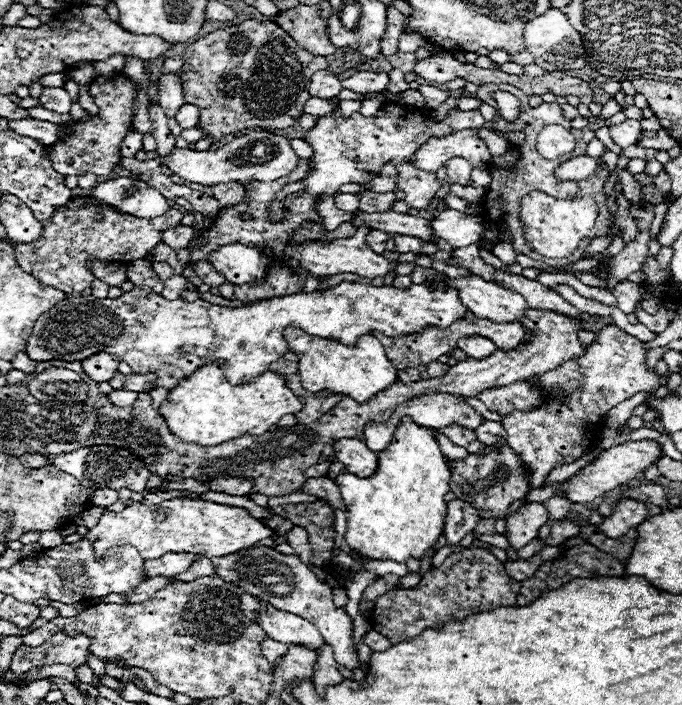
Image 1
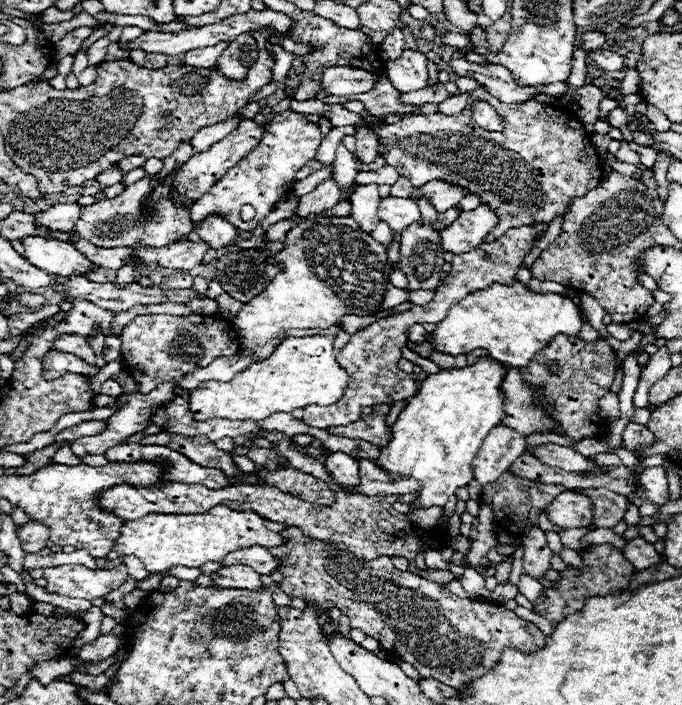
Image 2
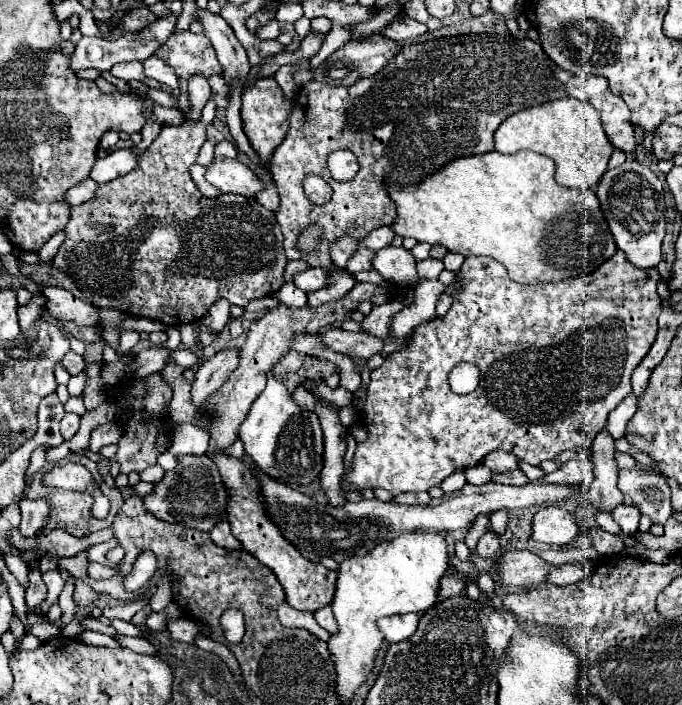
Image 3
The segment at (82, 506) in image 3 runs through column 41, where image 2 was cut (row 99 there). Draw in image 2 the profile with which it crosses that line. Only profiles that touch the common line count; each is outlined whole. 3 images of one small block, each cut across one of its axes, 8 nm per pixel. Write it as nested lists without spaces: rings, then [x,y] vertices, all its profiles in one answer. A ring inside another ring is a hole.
[[[484,88],[470,94],[468,106],[454,116],[446,114],[404,114],[402,120],[396,124],[388,122],[376,122],[376,124],[362,124],[368,126],[378,136],[378,154],[386,160],[388,166],[392,166],[398,174],[406,176],[414,186],[422,186],[432,180],[442,180],[450,184],[460,184],[470,190],[470,194],[478,194],[482,202],[490,204],[490,208],[498,214],[500,226],[484,238],[486,242],[492,242],[500,238],[502,232],[516,226],[530,226],[536,222],[552,222],[554,216],[564,214],[568,210],[568,200],[584,196],[592,188],[598,186],[602,180],[602,160],[596,154],[588,132],[578,122],[576,114],[568,110],[566,118],[560,116],[560,108],[552,108],[546,104],[540,104],[536,100],[528,100],[524,104],[508,106],[488,94]],[[478,100],[494,102],[496,112],[502,120],[506,120],[504,132],[486,132],[472,120],[472,106]]]

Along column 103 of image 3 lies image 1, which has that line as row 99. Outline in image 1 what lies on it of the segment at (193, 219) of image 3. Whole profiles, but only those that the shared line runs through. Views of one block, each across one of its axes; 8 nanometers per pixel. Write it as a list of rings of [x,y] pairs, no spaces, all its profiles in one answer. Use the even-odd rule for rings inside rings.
[[[258,20],[216,30],[188,46],[182,56],[184,66],[180,78],[184,84],[184,100],[200,106],[198,128],[202,128],[204,134],[212,134],[214,140],[252,126],[294,126],[310,98],[308,84],[312,74],[328,68],[324,56],[302,50],[278,24]],[[214,54],[224,54],[220,64],[214,64]]]

